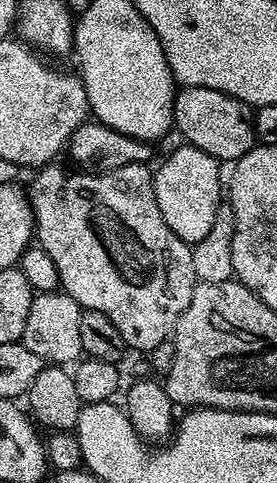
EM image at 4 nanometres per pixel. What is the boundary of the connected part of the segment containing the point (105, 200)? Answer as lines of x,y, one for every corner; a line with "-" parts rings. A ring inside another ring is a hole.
58,163
43,165
34,182
28,185
30,206
34,208
34,232
37,244
56,263
61,288
83,310
100,311
116,323
131,350
149,351
171,340
180,315
194,294
196,278
192,267
192,248
164,223
160,203
156,203
154,174
146,163
132,163
109,171
78,171
62,185

